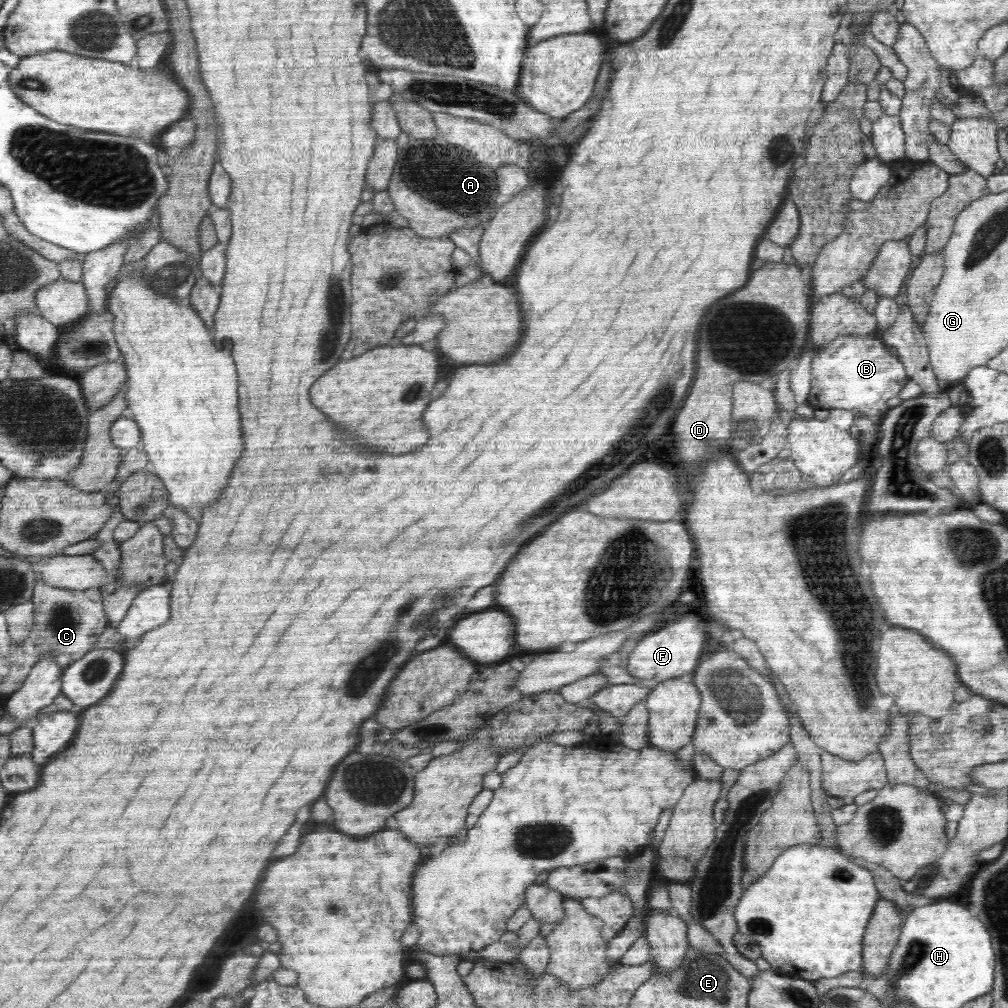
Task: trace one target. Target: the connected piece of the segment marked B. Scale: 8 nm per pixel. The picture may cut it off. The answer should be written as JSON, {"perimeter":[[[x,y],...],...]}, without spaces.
{"perimeter":[[[878,334],[839,336],[817,350],[811,362],[811,389],[807,402],[814,408],[844,409],[862,413],[880,423],[890,410],[890,402],[910,379],[905,366],[892,357]]]}

